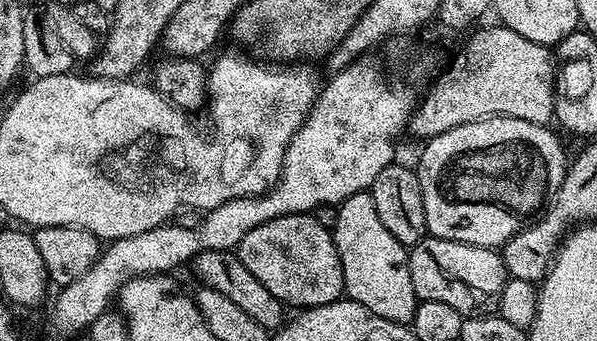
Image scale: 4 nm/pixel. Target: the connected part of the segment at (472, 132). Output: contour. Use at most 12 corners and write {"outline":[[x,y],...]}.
{"outline":[[498,116],[428,139],[426,231],[504,247],[565,179],[549,129]]}

